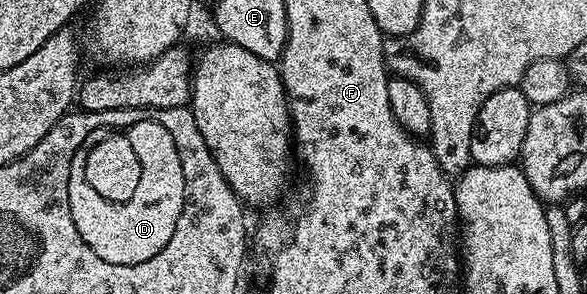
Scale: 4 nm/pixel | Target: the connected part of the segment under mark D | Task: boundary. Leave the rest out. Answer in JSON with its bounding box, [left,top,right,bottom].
[67,124,185,264]

